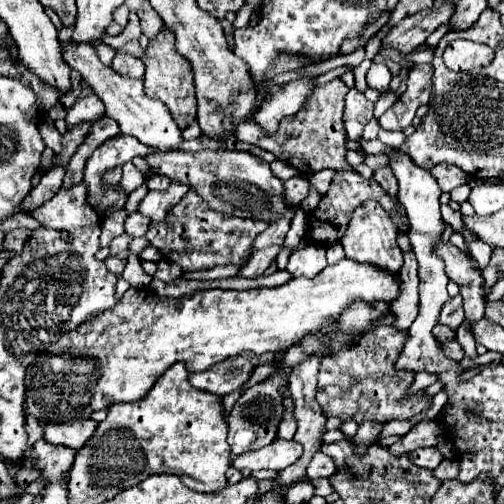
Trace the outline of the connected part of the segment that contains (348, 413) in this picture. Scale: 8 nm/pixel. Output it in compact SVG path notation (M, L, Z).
M381 326L371 332L365 332L359 342L355 342L349 348L341 348L333 356L323 356L321 358L321 368L319 368L319 384L317 384L317 402L323 408L325 418L339 418L343 422L355 420L357 424L363 422L389 422L393 418L397 420L409 420L415 414L425 412L431 406L433 396L425 394L425 390L419 390L417 394L409 394L409 388L415 380L415 374L409 374L409 370L393 370L393 362L397 362L397 354L401 354L401 346L405 344L405 338L409 338L407 330L397 330L393 326Z

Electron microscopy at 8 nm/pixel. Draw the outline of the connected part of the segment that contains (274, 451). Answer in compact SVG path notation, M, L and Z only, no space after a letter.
M273 440L269 446L263 446L261 450L249 450L245 454L239 454L233 458L233 468L237 470L283 470L291 466L303 452L303 446L295 440Z

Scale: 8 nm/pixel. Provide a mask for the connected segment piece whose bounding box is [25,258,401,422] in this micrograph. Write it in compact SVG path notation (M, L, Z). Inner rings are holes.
M343 258L339 260L335 266L327 266L325 270L321 270L315 278L291 278L287 284L283 286L277 286L277 288L257 288L257 290L205 290L205 292L197 292L197 294L191 294L191 296L185 296L185 298L157 298L149 288L143 288L143 290L137 290L137 288L129 288L125 292L125 296L121 298L121 302L117 302L111 310L83 322L77 330L61 336L59 342L55 342L53 346L49 348L77 348L75 354L51 354L51 352L43 352L39 356L39 360L35 360L33 364L29 364L29 370L27 370L27 394L25 394L25 408L27 408L27 414L41 420L41 422L75 422L75 420L87 420L91 418L93 412L97 410L103 410L103 408L109 408L117 402L137 402L141 398L145 398L145 394L153 388L153 384L157 382L157 378L175 362L187 362L187 370L189 372L205 372L209 370L209 366L215 366L217 362L223 362L225 358L233 358L241 352L253 352L253 354L265 354L265 352L273 352L273 354L279 354L279 352L285 352L293 346L297 346L307 334L311 334L313 330L319 330L321 326L331 326L337 322L337 318L345 312L345 308L353 306L355 302L367 302L367 304L373 304L373 302L385 302L385 304L391 304L395 298L397 298L397 292L401 292L401 274L389 274L389 270L381 270L377 266L365 266L365 264L359 264L359 262L353 262L349 258Z

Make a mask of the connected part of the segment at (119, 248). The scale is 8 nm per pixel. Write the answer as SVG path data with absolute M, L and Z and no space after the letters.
M121 234L119 238L115 238L115 240L111 242L111 246L109 246L111 256L117 256L117 254L121 254L121 252L127 252L131 240L133 240L133 236L129 236L129 234Z

